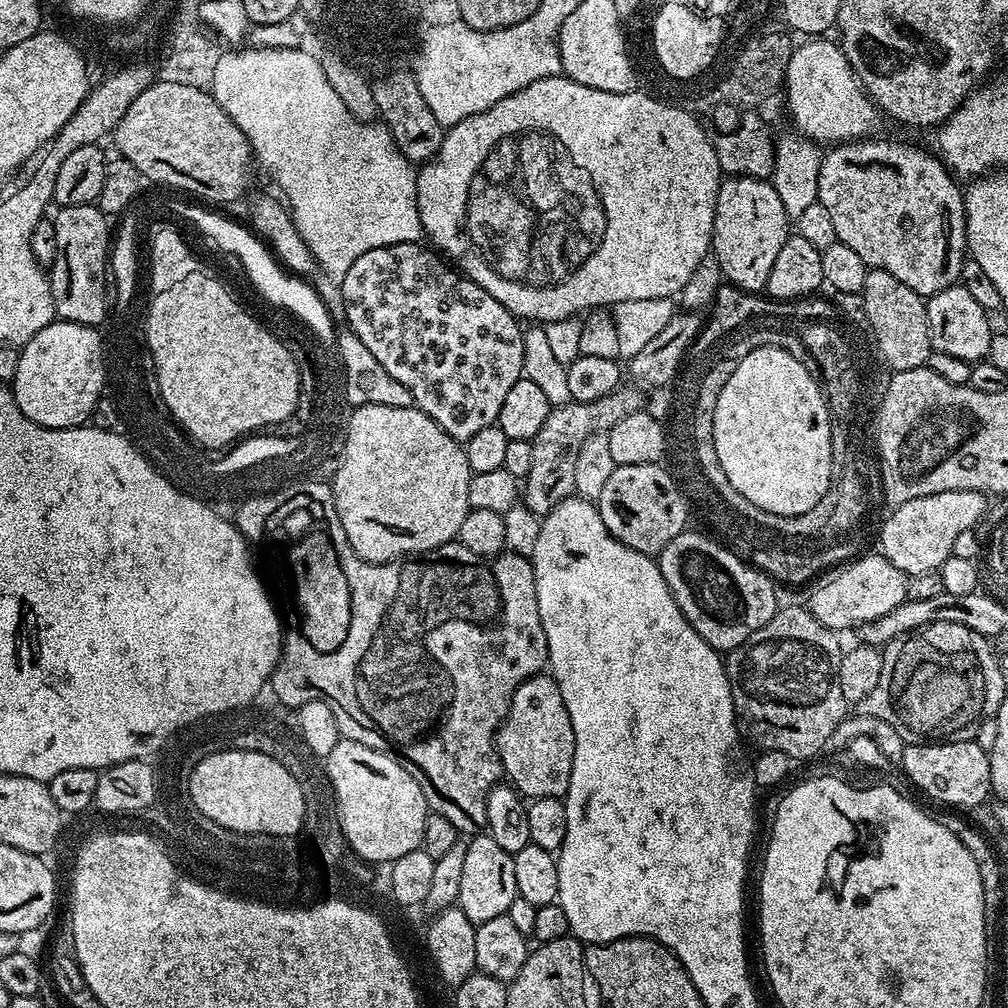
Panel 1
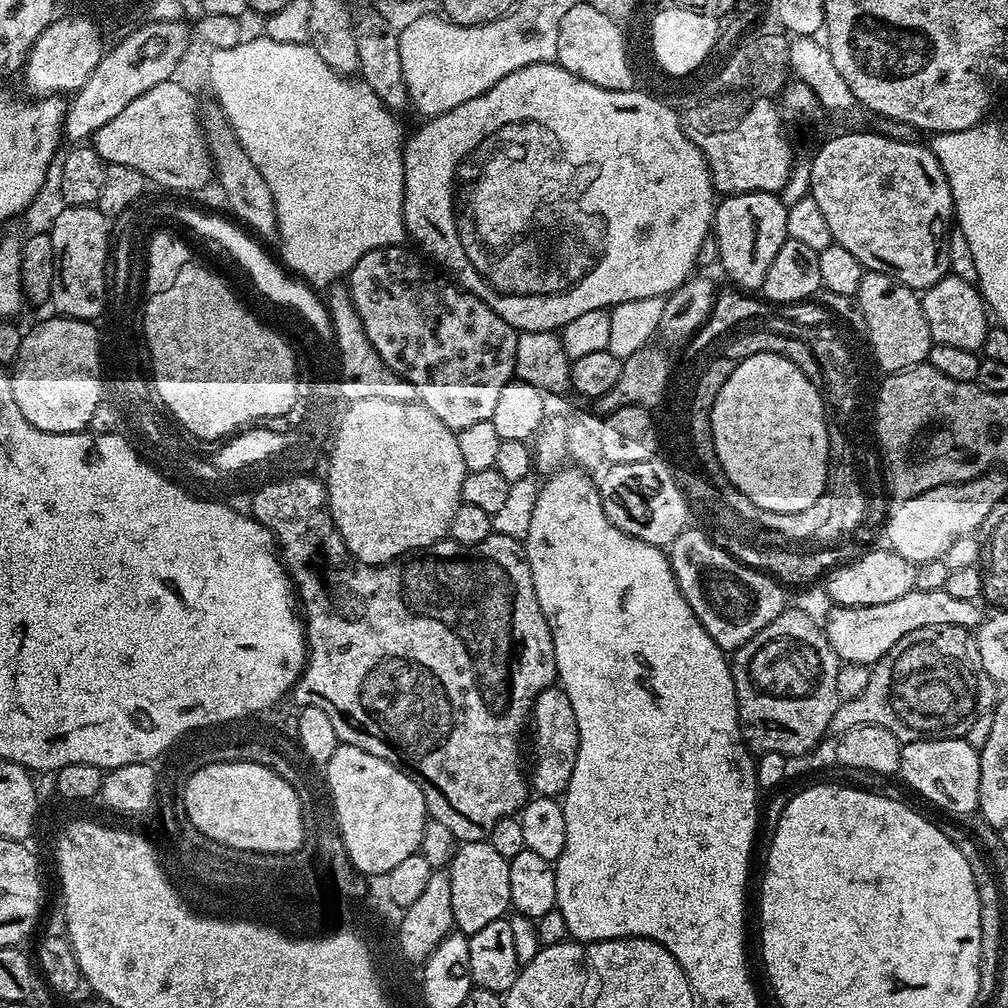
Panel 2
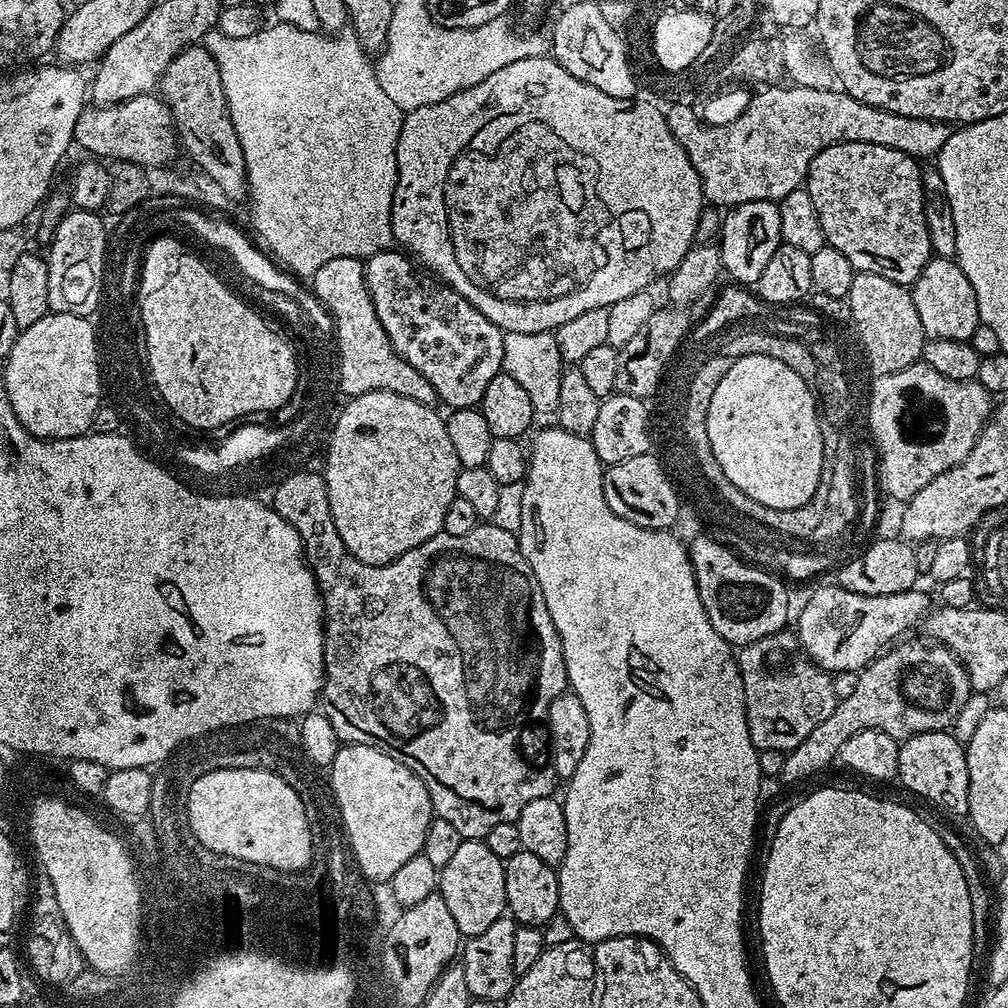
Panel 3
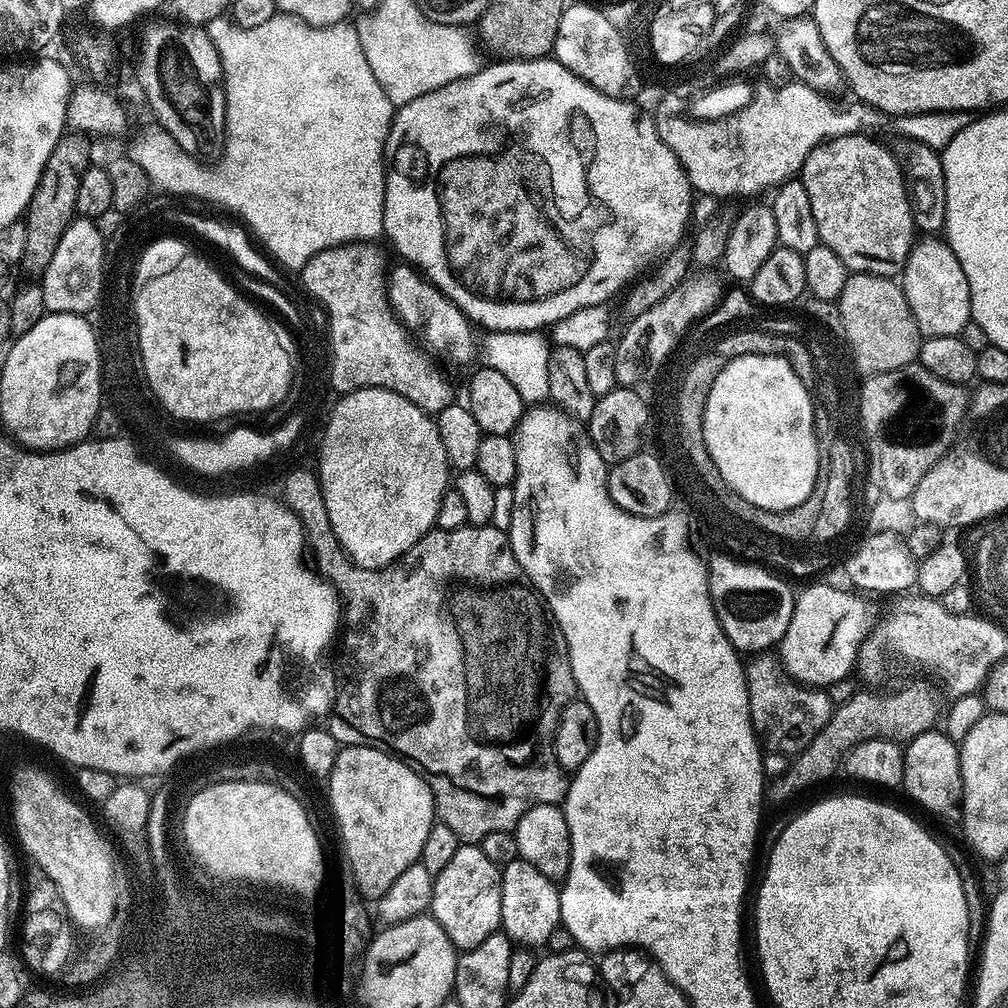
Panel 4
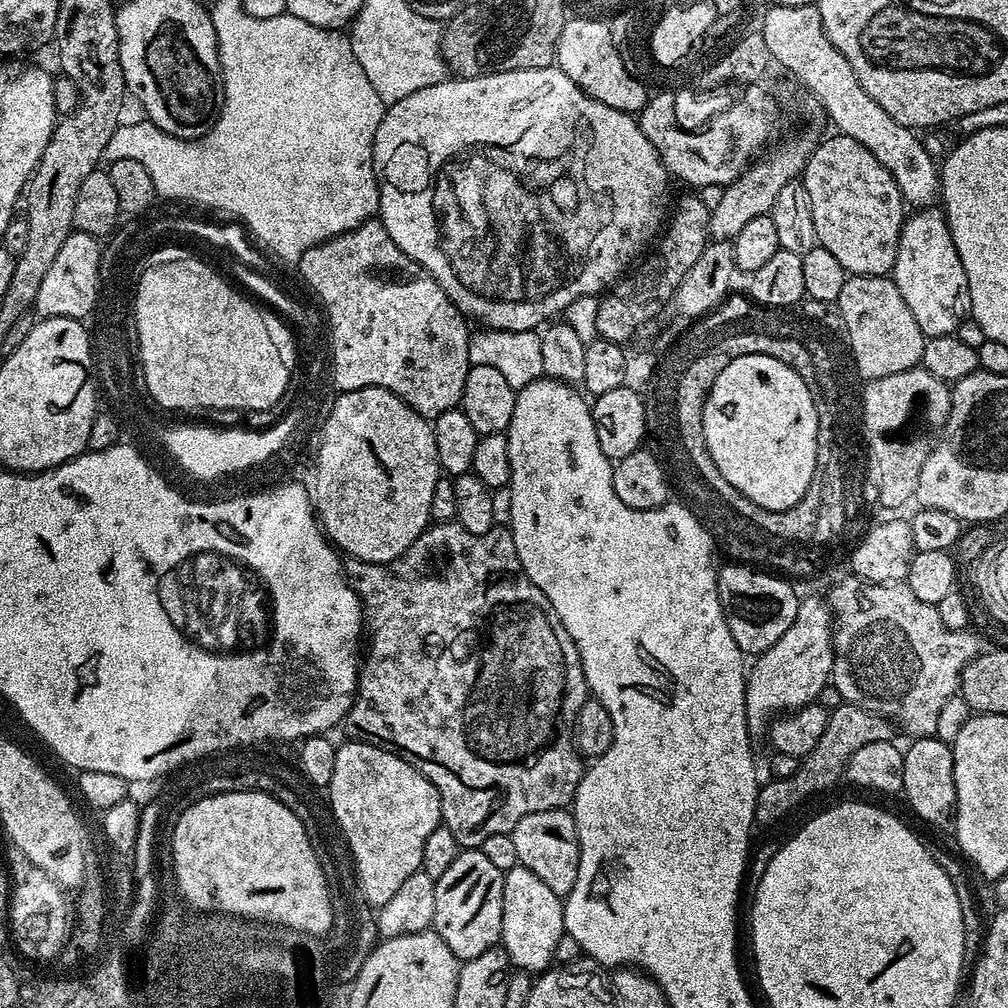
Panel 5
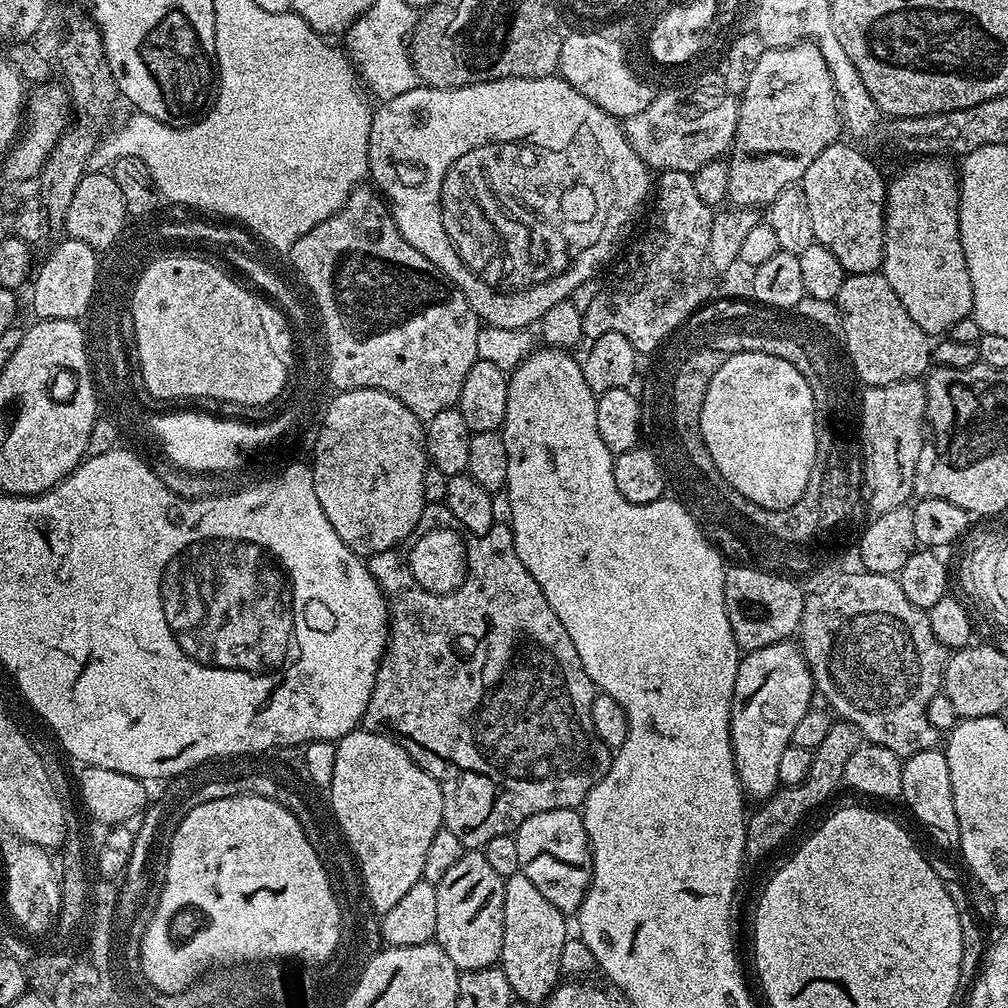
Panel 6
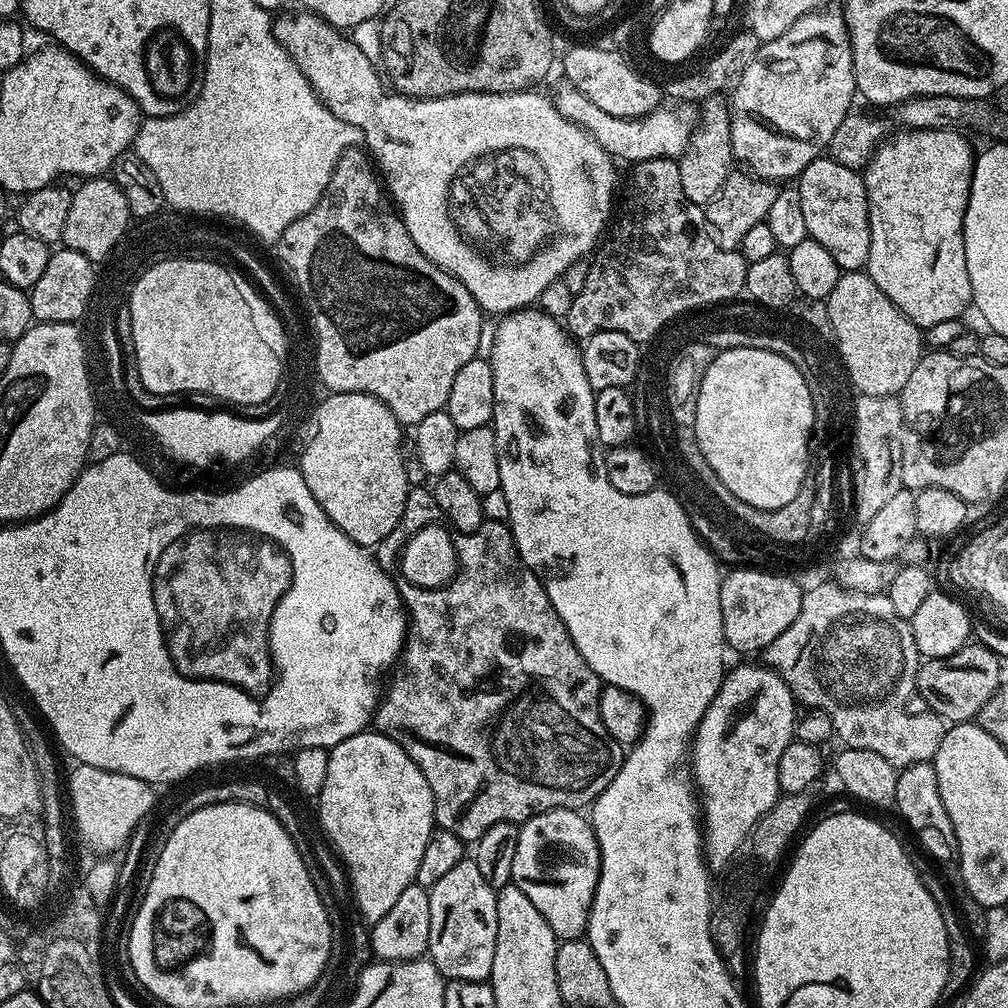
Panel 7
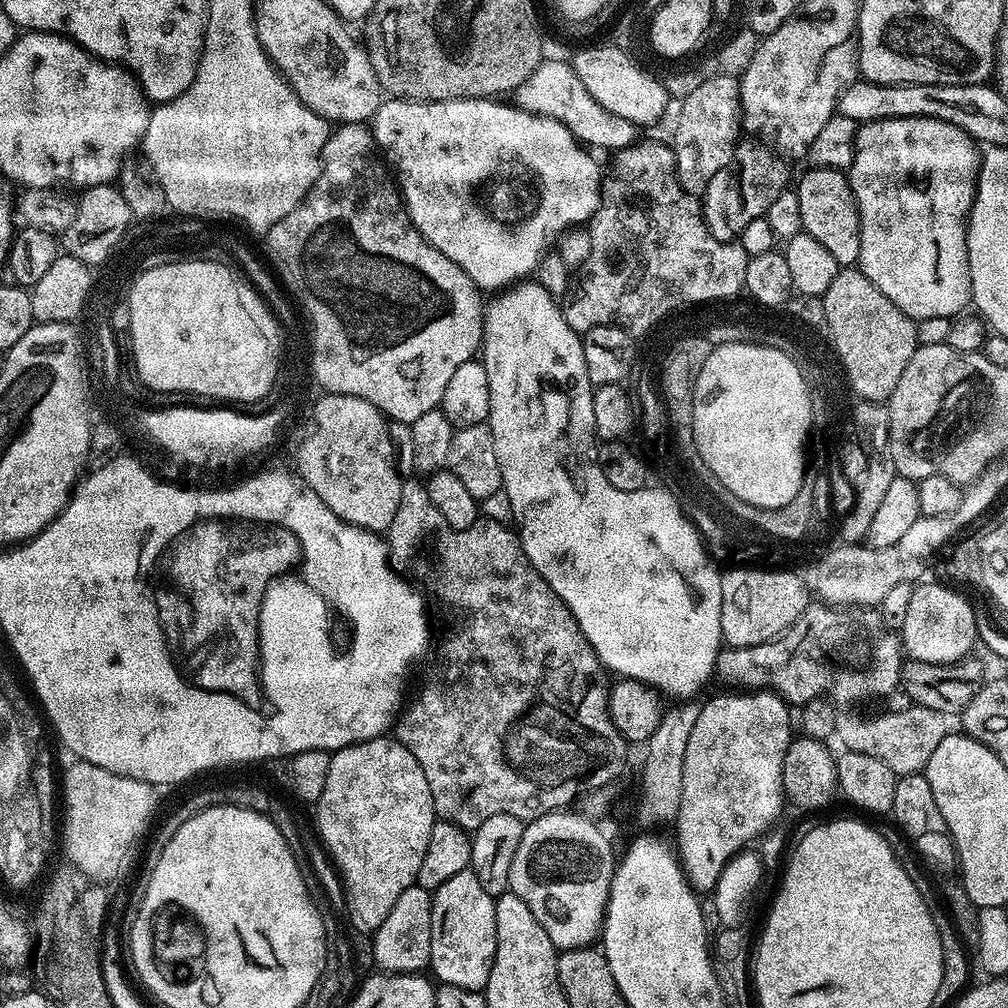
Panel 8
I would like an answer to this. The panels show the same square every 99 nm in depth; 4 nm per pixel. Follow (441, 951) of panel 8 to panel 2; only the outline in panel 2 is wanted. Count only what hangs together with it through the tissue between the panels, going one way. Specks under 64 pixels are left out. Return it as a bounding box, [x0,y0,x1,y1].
[450,840,510,937]

